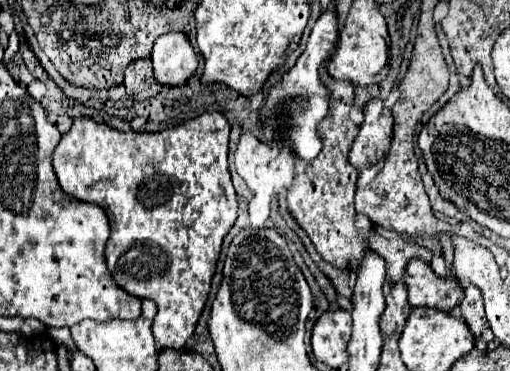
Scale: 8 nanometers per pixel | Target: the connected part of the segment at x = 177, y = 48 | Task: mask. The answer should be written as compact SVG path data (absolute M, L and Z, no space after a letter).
M164 33L154 43L152 63L158 83L178 87L192 77L198 67L198 57L184 33Z

